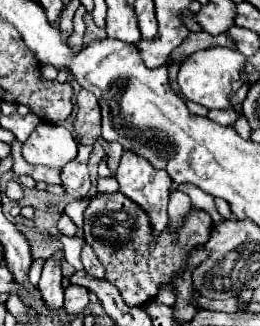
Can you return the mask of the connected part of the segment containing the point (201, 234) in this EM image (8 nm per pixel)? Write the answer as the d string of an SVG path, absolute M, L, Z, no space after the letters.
M123 193L97 195L85 209L83 225L85 241L93 247L95 255L105 267L105 279L121 291L123 301L129 307L143 307L155 299L159 287L171 283L171 279L175 279L175 275L187 267L187 255L199 245L207 243L211 229L211 215L203 209L191 207L179 229L163 229L159 235L155 235L145 209L127 199Z

